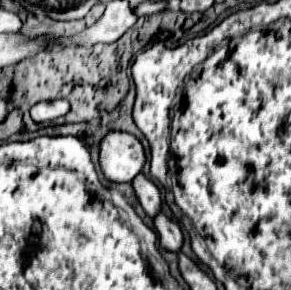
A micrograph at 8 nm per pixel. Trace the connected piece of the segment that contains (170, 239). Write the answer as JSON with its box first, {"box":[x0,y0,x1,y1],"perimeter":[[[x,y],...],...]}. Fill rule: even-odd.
{"box":[154,213,184,253],"perimeter":[[[160,213],[154,219],[156,231],[160,233],[160,245],[172,253],[180,253],[182,245],[184,245],[184,233],[180,229],[178,223],[174,223],[172,219],[168,219],[164,213]]]}

